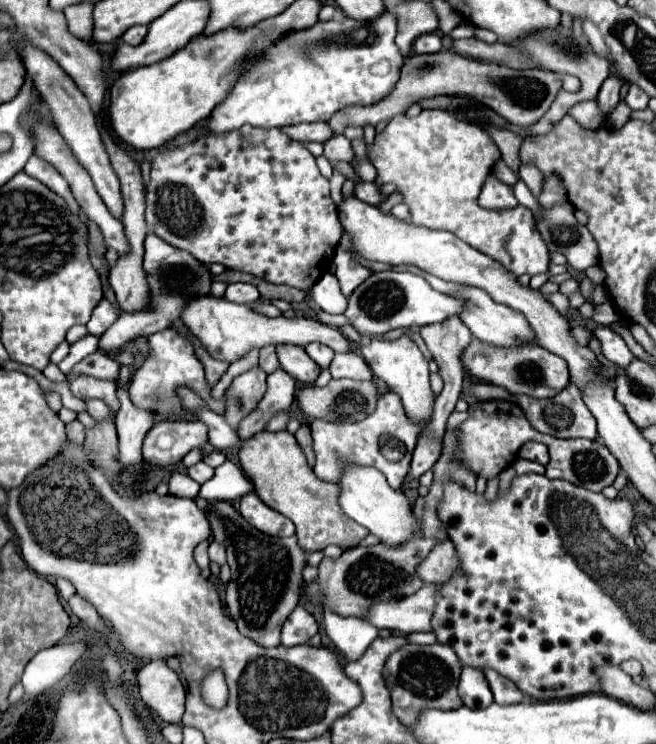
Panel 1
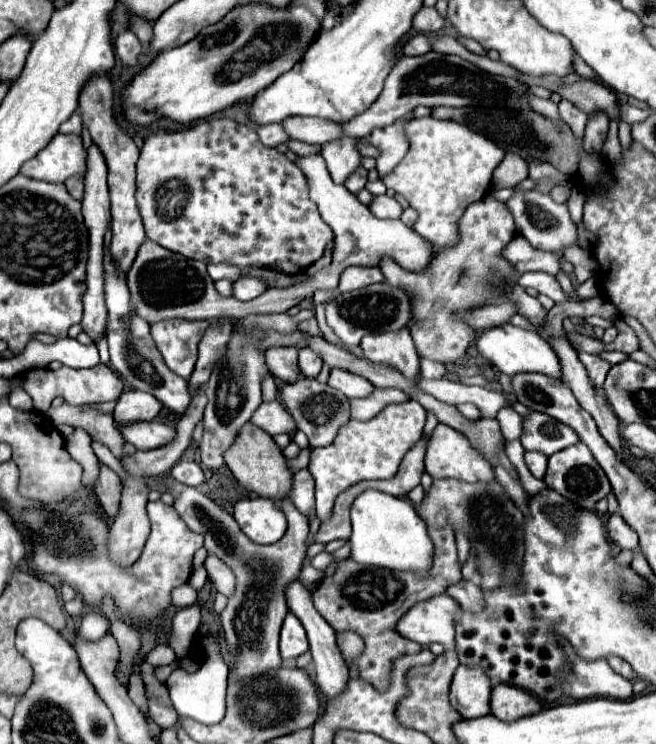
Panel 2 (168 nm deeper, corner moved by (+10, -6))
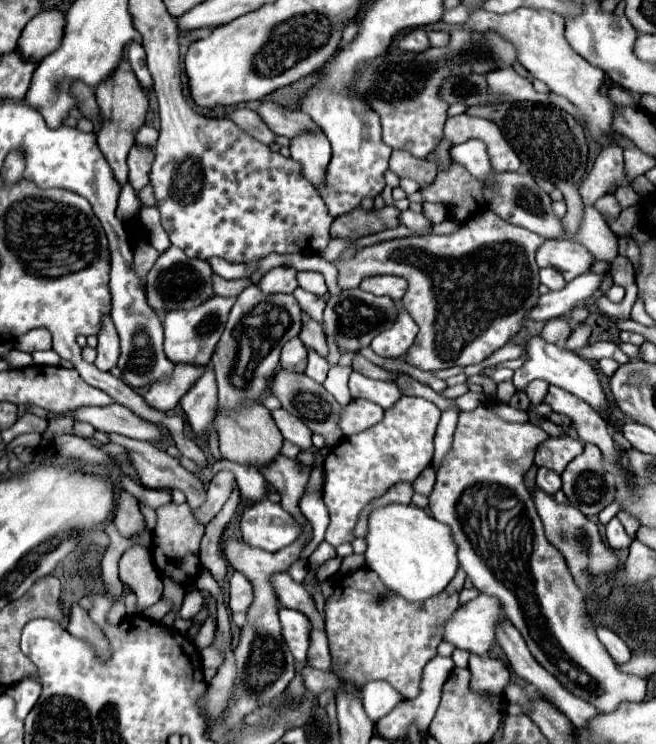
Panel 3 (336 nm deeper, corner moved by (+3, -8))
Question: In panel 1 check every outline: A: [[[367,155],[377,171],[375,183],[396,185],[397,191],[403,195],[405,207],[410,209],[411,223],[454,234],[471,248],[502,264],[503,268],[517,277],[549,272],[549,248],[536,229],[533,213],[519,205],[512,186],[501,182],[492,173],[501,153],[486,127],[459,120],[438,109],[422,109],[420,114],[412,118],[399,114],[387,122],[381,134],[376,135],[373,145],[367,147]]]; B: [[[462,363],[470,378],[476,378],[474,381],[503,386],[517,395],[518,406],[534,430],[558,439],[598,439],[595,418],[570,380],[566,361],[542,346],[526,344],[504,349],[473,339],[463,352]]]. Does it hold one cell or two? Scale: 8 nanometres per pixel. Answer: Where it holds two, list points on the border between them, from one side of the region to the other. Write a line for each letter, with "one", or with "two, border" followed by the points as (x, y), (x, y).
A: two, border (491, 172), (481, 186), (477, 202), (482, 207), (495, 210), (513, 208), (518, 205)
B: two, border (570, 380), (563, 389), (553, 396), (538, 398), (526, 394), (517, 395)

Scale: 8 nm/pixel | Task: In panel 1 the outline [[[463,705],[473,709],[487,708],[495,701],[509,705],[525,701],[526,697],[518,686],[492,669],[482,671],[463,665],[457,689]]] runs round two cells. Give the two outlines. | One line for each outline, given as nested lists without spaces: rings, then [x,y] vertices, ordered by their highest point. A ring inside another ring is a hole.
[[[463,665],[457,692],[463,705],[473,709],[487,708],[495,701],[486,675],[479,668]]]
[[[485,669],[484,674],[497,704],[518,704],[526,700],[524,693],[518,689],[518,686],[509,678],[505,678],[503,674],[492,669]]]

